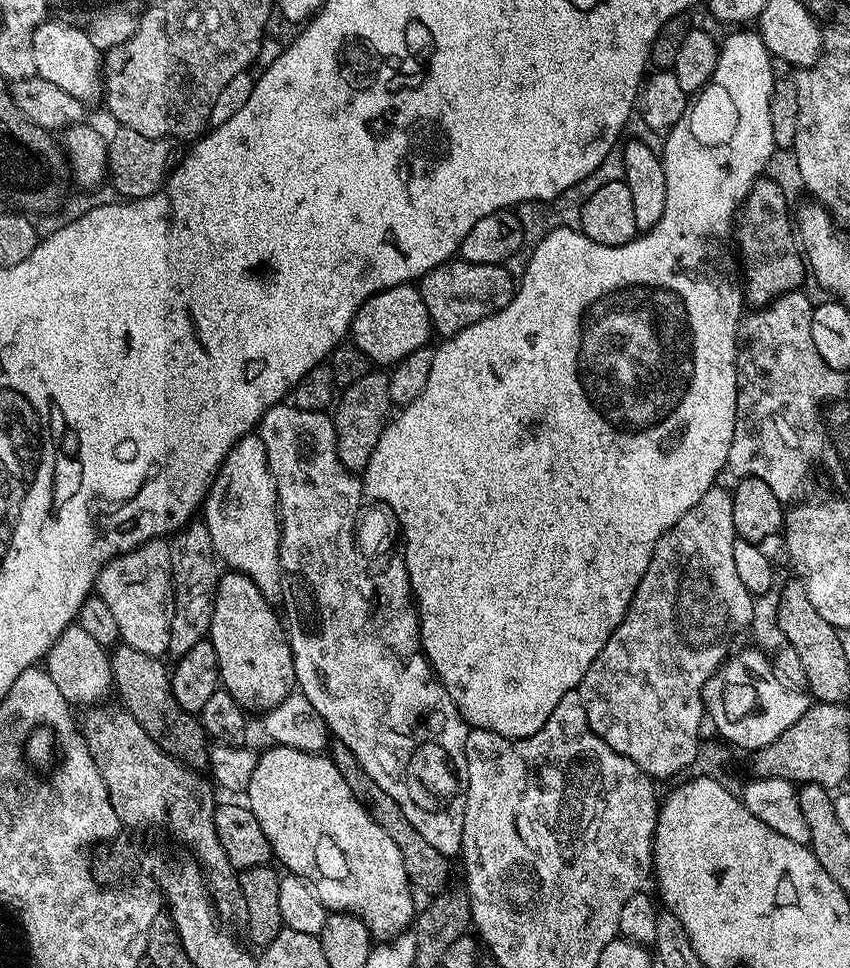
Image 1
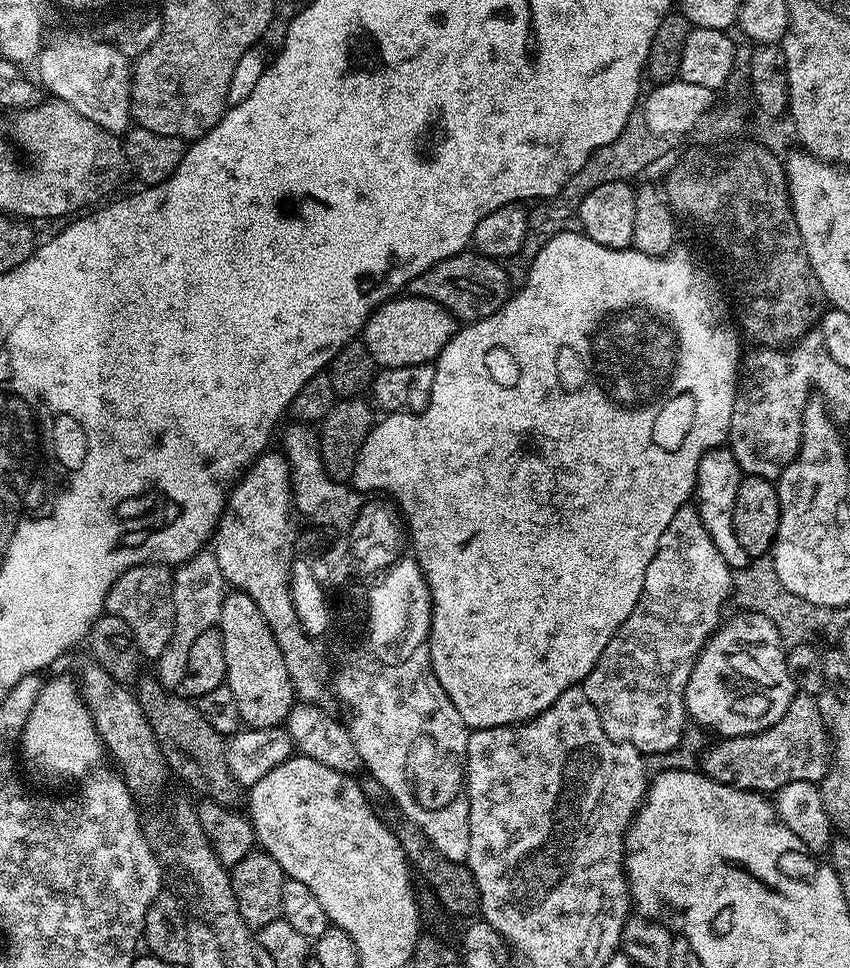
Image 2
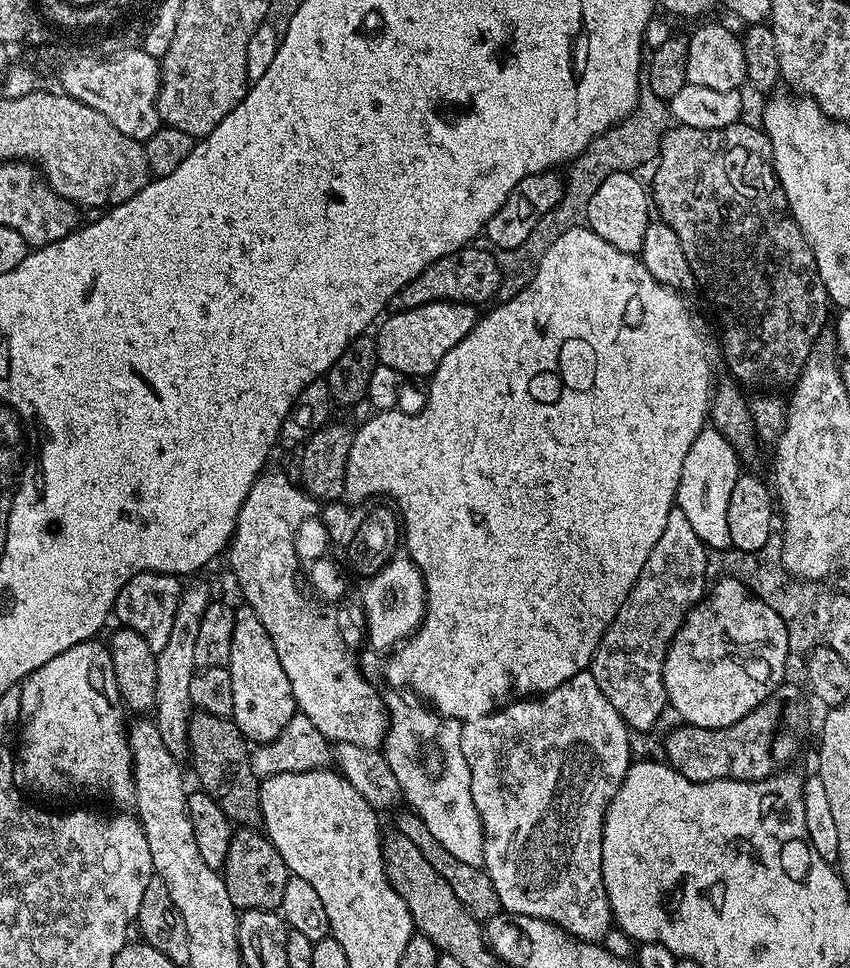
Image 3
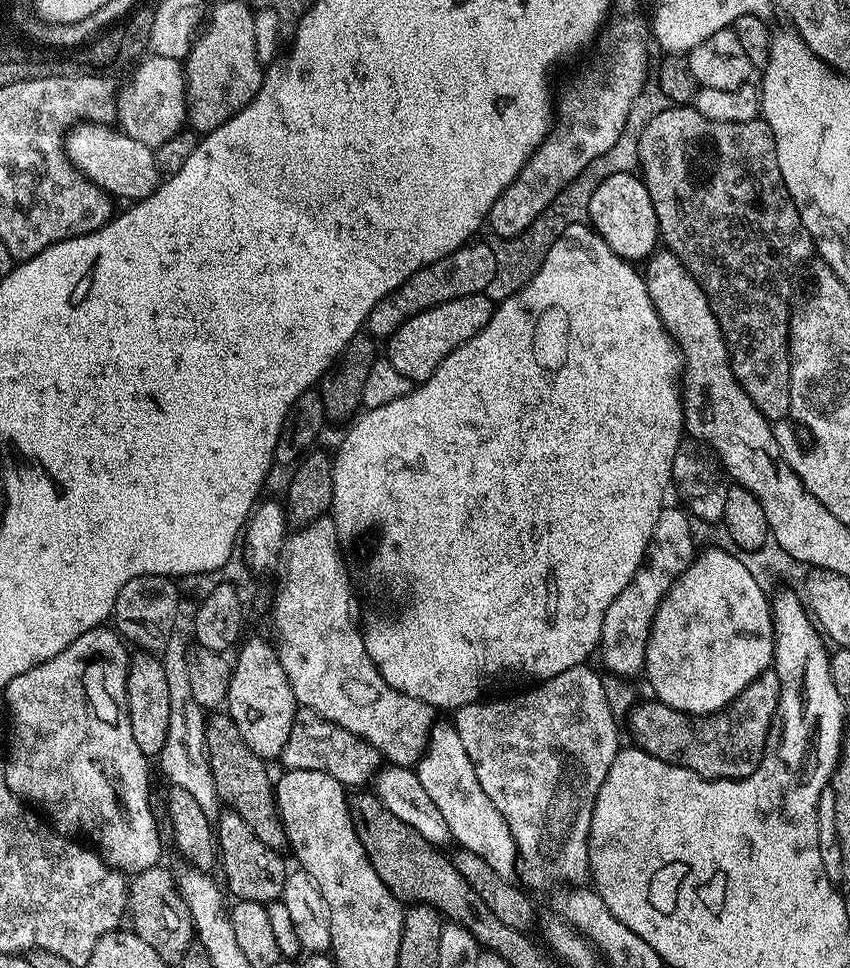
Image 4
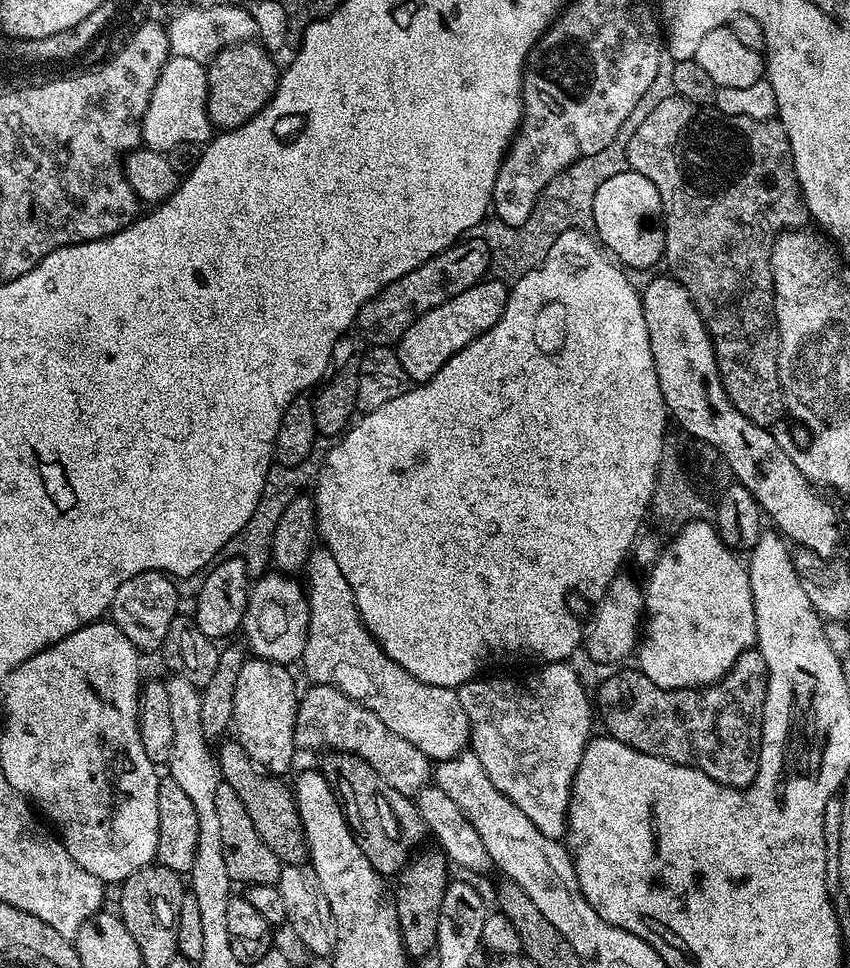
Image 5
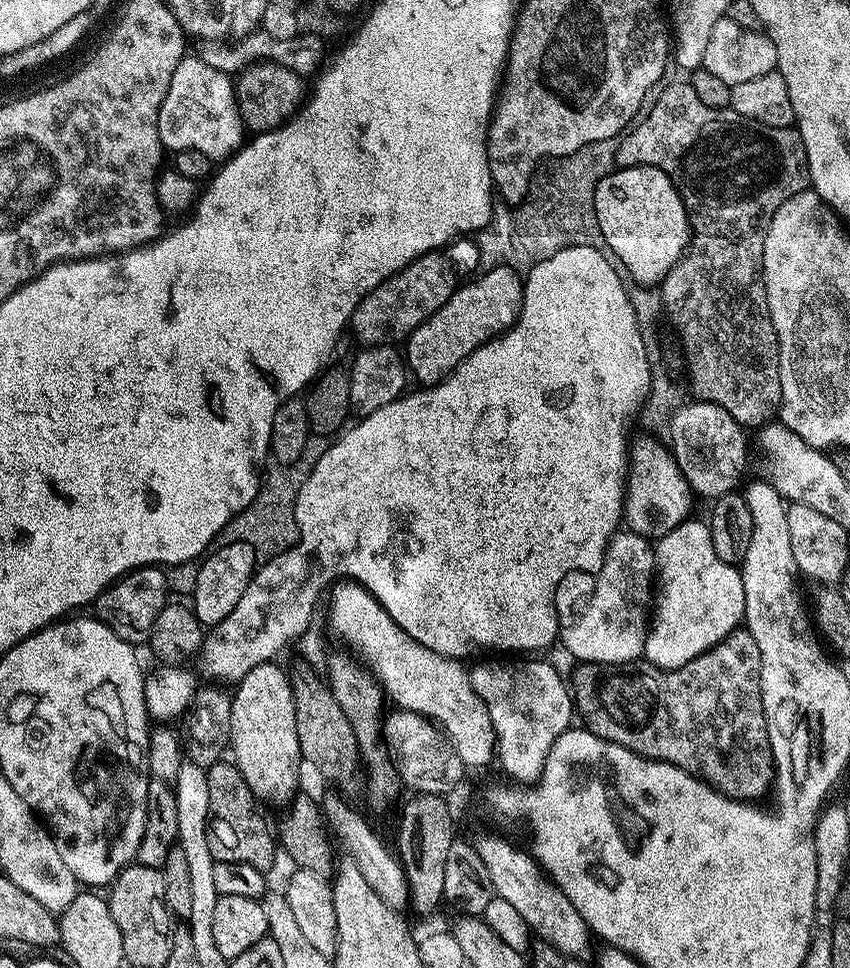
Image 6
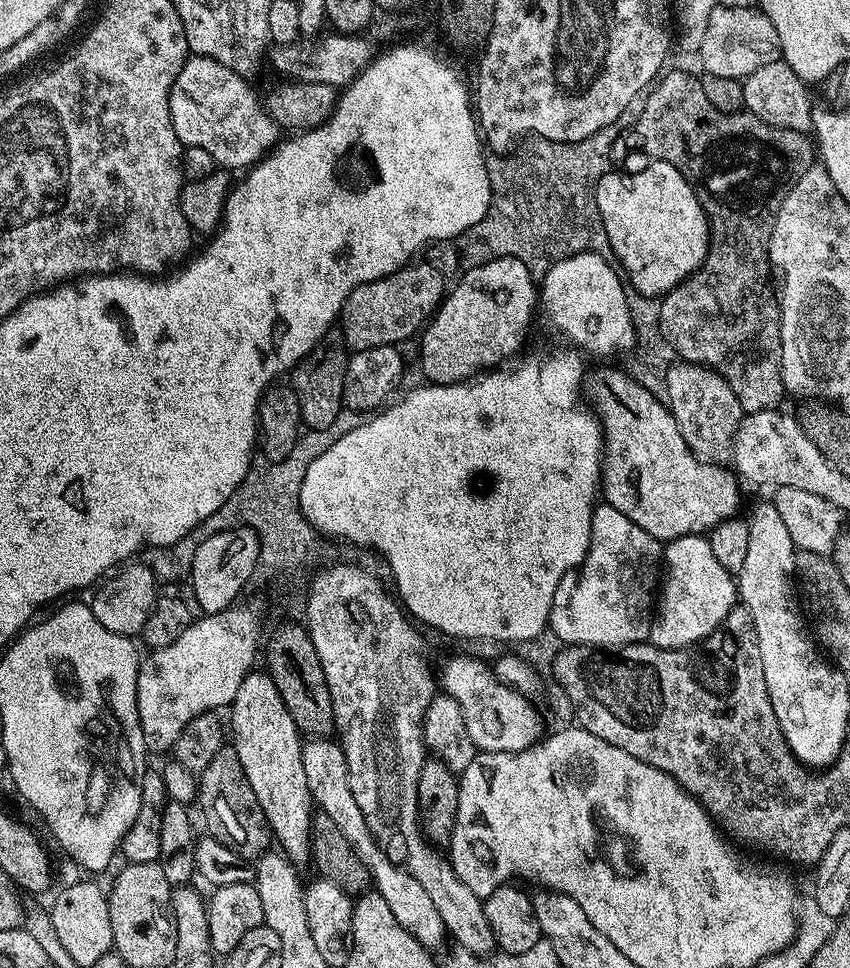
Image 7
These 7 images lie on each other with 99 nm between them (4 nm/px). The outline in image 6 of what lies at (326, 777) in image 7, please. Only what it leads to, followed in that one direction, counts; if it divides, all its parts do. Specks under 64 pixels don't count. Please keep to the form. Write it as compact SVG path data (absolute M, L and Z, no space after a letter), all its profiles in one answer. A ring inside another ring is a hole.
M328 796L322 800L322 810L334 831L335 837L344 843L349 851L350 858L355 861L358 870L362 870L362 878L370 882L374 892L380 900L388 906L397 910L409 907L408 903L408 879L404 874L404 865L400 863L395 855L388 853L386 845L380 841L375 830L368 825L368 820L356 808L351 808L340 796Z

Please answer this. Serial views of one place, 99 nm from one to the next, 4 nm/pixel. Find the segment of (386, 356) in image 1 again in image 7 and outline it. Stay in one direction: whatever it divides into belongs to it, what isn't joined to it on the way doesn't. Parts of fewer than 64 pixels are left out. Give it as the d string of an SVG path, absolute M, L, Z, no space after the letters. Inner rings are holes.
M496 260L472 272L451 298L444 297L431 320L423 329L420 340L420 368L425 381L433 384L467 382L485 370L503 365L507 356L515 357L525 347L524 339L532 328L532 315L538 312L538 298L532 295L528 273L516 260Z

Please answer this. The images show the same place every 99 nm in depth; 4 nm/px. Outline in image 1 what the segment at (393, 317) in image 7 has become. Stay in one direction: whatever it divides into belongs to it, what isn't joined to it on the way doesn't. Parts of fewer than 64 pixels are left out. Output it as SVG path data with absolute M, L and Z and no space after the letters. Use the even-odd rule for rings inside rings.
M453 258L447 264L439 264L434 270L430 270L425 276L421 276L418 287L422 294L422 302L426 302L426 310L432 319L432 327L435 335L440 338L457 336L466 326L474 326L474 322L482 322L490 314L502 310L512 301L518 287L517 281L500 262L477 262L467 258Z

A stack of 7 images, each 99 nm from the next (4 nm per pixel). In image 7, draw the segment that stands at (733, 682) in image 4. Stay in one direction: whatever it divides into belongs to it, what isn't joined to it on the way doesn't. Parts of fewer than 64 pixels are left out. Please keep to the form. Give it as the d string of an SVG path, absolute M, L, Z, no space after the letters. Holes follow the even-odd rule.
M693 534L667 541L662 552L662 587L659 589L658 603L654 608L650 643L656 648L686 648L689 644L697 644L699 640L709 636L737 604L737 581L733 573L726 570L726 566L718 563L714 550L710 550L707 535Z

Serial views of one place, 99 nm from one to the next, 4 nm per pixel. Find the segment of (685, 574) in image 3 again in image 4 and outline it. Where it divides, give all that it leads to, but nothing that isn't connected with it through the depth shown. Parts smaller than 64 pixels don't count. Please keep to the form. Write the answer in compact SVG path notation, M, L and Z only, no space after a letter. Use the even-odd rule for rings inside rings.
M666 506L658 514L658 526L654 526L652 541L648 544L648 553L644 555L639 570L630 578L626 590L610 602L610 610L606 610L606 618L602 622L602 634L598 645L598 656L604 659L604 664L608 667L607 671L615 677L633 678L640 676L644 671L644 659L646 658L646 646L650 638L650 630L654 622L654 614L658 606L664 601L664 596L672 589L672 584L691 566L692 561L698 555L698 541L692 535L692 520L689 513L683 507L672 508Z

